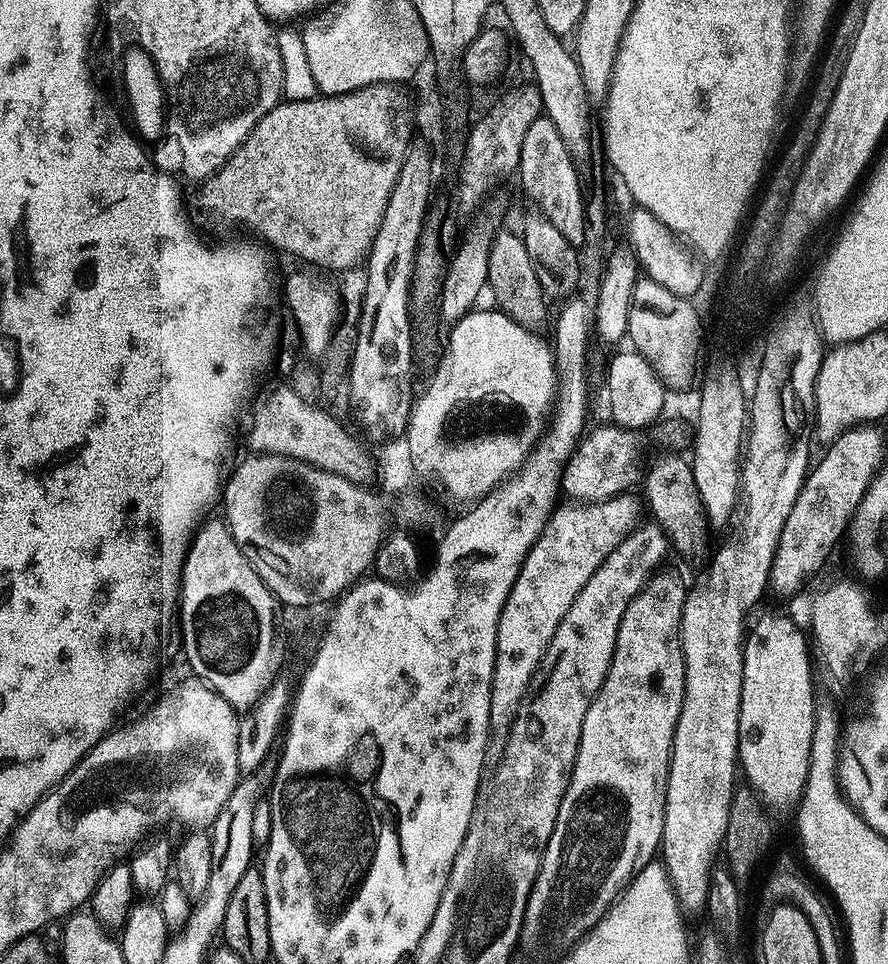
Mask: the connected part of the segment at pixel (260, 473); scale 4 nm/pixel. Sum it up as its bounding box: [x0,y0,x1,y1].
[222,454,288,580]

